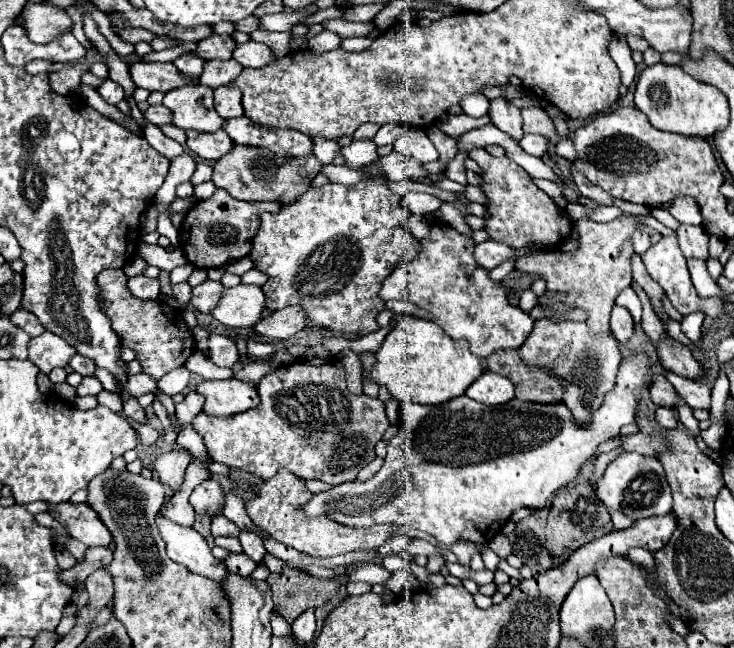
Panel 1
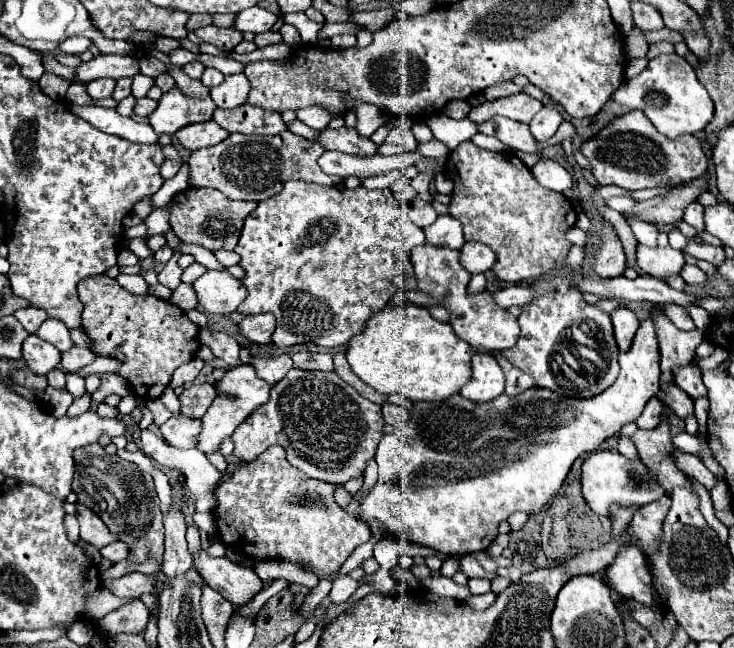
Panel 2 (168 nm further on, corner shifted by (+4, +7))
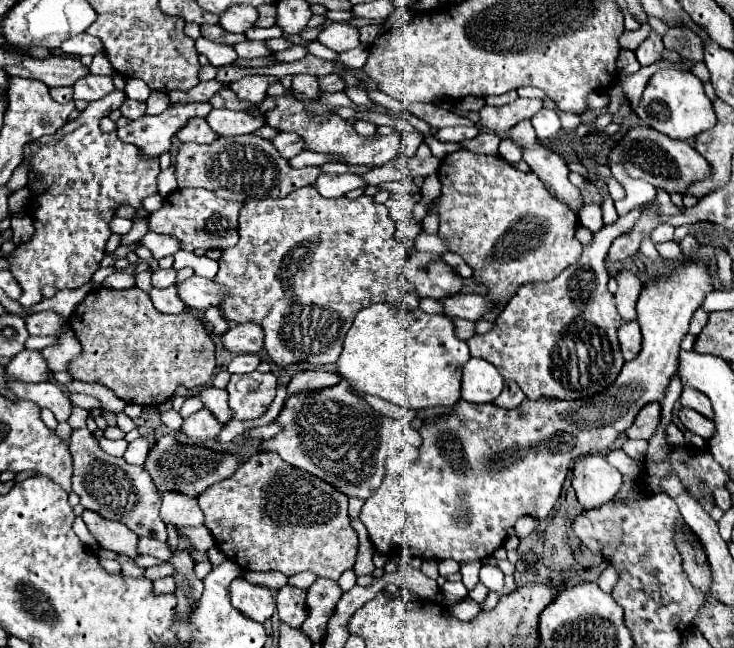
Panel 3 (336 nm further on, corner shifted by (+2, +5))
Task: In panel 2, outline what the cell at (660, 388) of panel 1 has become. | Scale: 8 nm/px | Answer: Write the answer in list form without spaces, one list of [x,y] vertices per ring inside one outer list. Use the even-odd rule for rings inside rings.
[[[668,383],[668,387],[660,389],[656,395],[670,411],[674,411],[678,417],[688,417],[694,413],[694,401],[688,399],[688,393],[684,393],[678,385]]]

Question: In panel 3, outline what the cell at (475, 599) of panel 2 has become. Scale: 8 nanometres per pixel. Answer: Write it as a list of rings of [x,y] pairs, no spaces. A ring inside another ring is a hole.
[[[462,599],[452,605],[452,615],[460,621],[470,621],[480,613],[480,605],[474,603],[472,599]]]

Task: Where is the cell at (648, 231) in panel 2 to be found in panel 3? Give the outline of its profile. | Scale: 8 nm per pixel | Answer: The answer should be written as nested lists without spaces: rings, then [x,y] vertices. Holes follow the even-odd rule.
[[[668,223],[656,225],[651,233],[651,239],[654,243],[664,243],[664,241],[670,241],[672,237],[674,237],[674,227]]]

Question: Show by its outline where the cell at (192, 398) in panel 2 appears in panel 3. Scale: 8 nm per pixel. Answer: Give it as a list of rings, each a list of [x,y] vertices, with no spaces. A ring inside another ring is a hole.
[[[206,387],[204,391],[200,391],[196,395],[204,405],[206,409],[210,409],[222,423],[228,423],[234,415],[230,411],[230,405],[228,405],[228,391],[226,389],[216,389],[216,387]]]

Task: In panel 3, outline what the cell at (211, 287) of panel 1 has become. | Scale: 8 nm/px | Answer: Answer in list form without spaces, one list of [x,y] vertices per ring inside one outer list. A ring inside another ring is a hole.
[[[166,287],[166,289],[150,289],[148,291],[152,305],[160,311],[160,313],[182,313],[186,309],[186,305],[180,301],[176,287]]]

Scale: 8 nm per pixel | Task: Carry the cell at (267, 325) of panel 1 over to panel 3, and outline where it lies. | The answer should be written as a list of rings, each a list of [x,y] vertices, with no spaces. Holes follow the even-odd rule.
[[[254,323],[234,325],[222,335],[222,347],[230,353],[260,353],[264,347],[264,331]]]

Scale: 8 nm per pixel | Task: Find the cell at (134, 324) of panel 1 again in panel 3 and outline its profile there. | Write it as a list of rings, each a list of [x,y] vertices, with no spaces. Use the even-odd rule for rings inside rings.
[[[138,287],[114,291],[114,289],[96,289],[86,295],[86,299],[74,309],[68,319],[70,329],[78,337],[82,345],[82,353],[68,363],[68,373],[76,381],[100,383],[102,387],[114,391],[114,395],[126,403],[150,405],[156,407],[166,403],[176,387],[184,385],[186,389],[198,389],[212,379],[216,359],[214,359],[214,343],[210,339],[210,331],[204,321],[196,317],[192,311],[184,311],[178,315],[164,315],[152,307],[148,293]]]

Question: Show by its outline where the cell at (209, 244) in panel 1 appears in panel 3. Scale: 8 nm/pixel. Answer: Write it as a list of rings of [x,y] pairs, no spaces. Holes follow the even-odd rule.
[[[176,189],[164,197],[162,207],[148,217],[148,229],[160,235],[172,235],[180,241],[180,249],[226,249],[238,243],[238,211],[240,201],[226,201],[206,189]]]

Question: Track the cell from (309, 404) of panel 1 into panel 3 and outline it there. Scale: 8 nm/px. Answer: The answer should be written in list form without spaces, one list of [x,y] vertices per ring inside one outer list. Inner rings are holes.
[[[340,381],[336,387],[288,397],[276,421],[284,425],[284,431],[266,439],[260,451],[276,451],[286,463],[328,481],[348,497],[368,499],[382,485],[392,419],[374,411],[350,391],[348,383]]]

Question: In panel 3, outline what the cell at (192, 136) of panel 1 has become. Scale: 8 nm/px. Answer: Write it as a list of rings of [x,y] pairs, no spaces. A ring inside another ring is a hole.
[[[190,119],[178,133],[176,137],[186,143],[186,141],[192,141],[192,143],[212,143],[214,139],[218,139],[218,135],[214,131],[210,131],[210,125],[206,123],[206,119]]]

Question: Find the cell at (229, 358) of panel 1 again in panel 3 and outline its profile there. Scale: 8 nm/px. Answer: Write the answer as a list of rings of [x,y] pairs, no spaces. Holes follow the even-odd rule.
[[[236,355],[230,361],[228,371],[230,373],[238,373],[238,375],[246,375],[246,373],[256,371],[258,365],[260,365],[260,357],[258,355]]]

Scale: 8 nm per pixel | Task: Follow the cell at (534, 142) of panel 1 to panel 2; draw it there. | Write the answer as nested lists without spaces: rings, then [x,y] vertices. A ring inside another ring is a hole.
[[[540,109],[540,113],[536,113],[536,117],[530,121],[530,131],[534,135],[534,139],[538,143],[544,143],[546,139],[550,139],[556,129],[560,127],[562,123],[562,115],[556,111],[556,109]]]

